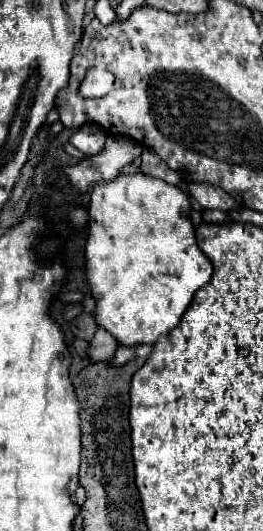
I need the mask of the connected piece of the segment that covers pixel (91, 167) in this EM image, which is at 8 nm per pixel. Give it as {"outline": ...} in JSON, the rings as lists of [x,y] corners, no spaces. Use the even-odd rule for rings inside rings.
{"outline":[[[111,135],[111,137],[107,137],[105,149],[101,153],[85,157],[79,165],[67,167],[65,173],[69,175],[73,187],[79,189],[81,193],[85,193],[89,189],[89,185],[115,179],[125,165],[129,165],[135,157],[141,155],[141,151],[143,151],[143,147],[135,139]]]}

